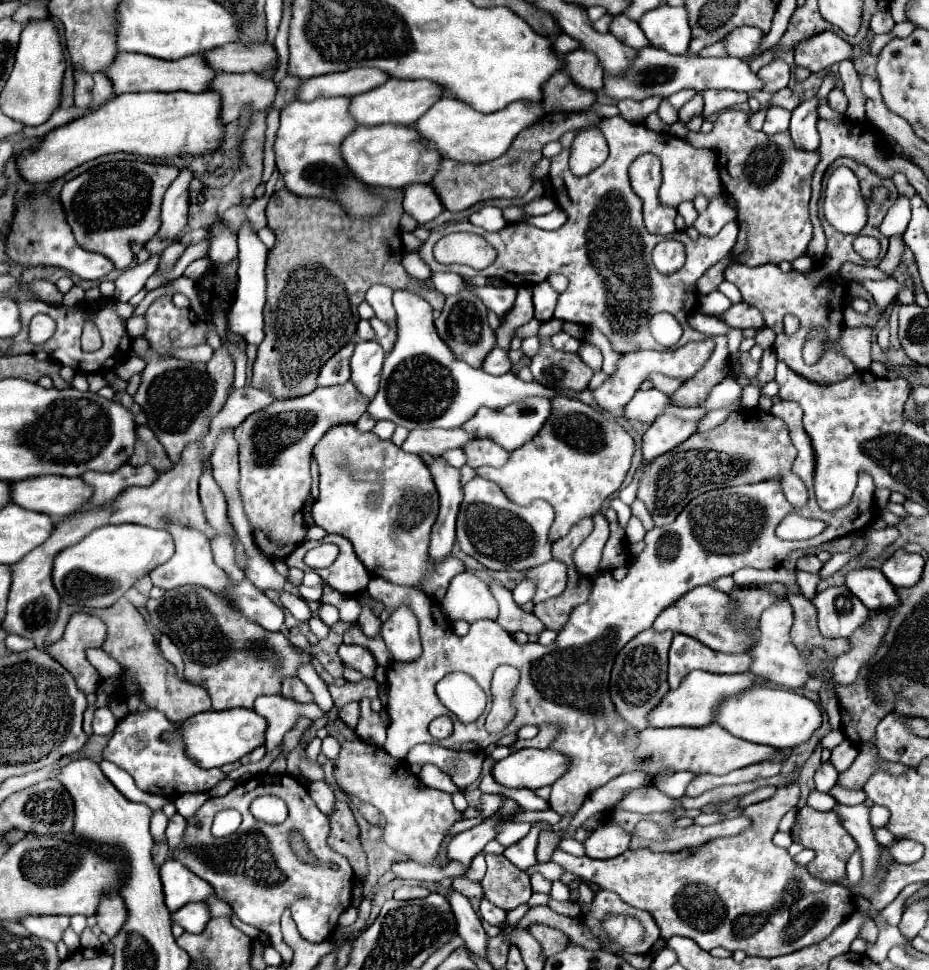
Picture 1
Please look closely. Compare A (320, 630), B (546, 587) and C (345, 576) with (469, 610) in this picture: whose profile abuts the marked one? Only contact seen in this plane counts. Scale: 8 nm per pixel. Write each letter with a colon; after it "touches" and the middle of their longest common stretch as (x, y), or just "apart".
A: apart
B: apart
C: apart

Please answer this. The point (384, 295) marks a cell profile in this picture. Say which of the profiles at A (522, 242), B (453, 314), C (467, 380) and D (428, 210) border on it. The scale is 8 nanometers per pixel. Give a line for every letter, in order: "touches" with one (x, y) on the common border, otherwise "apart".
A: apart
B: apart
C: touches (393, 305)
D: apart

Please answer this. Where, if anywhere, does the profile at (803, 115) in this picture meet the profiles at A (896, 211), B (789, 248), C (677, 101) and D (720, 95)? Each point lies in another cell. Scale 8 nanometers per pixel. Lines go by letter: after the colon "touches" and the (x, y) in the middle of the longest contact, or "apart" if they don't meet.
A: apart
B: touches (796, 146)
C: apart
D: apart

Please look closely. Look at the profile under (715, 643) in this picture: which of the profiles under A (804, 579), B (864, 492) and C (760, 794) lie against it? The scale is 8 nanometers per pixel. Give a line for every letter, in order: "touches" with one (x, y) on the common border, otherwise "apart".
A: apart
B: touches (677, 599)
C: apart

